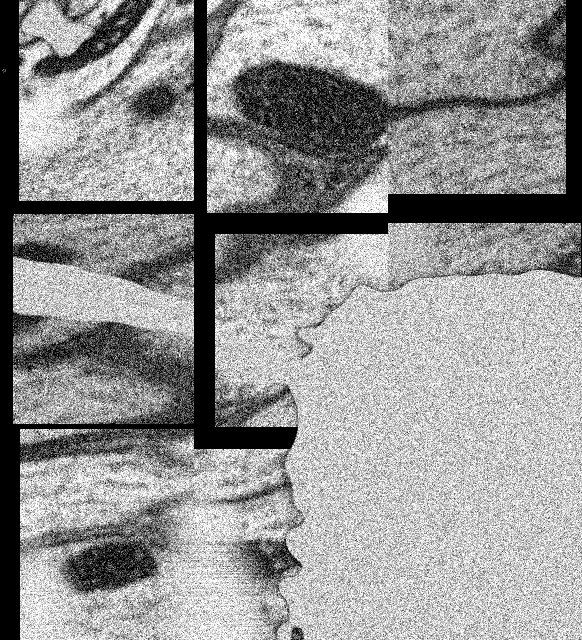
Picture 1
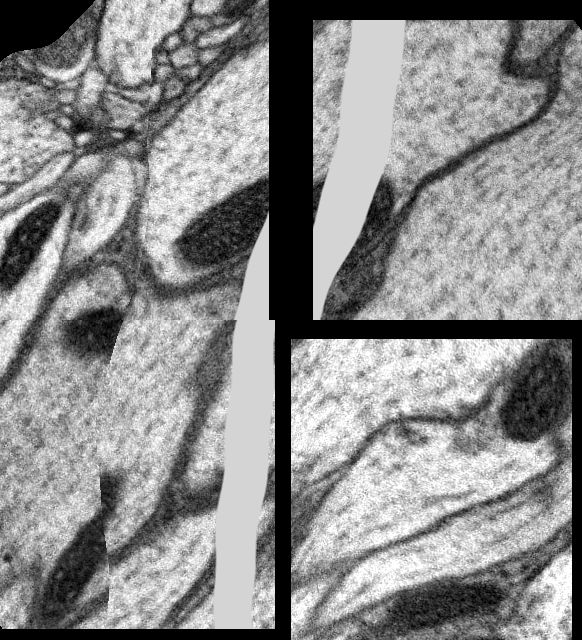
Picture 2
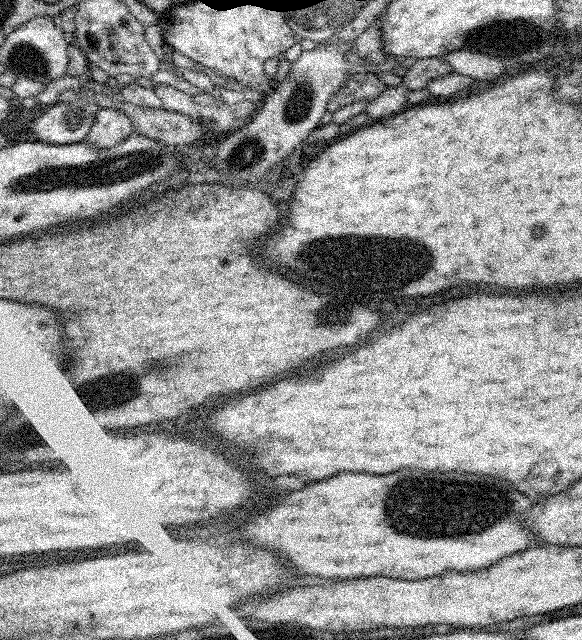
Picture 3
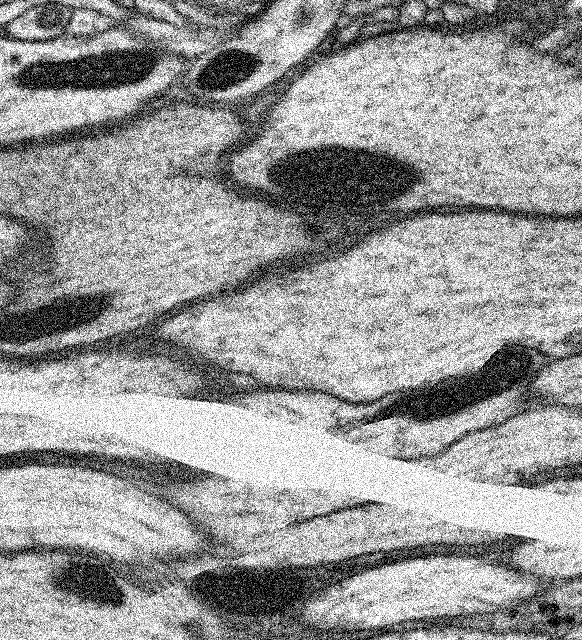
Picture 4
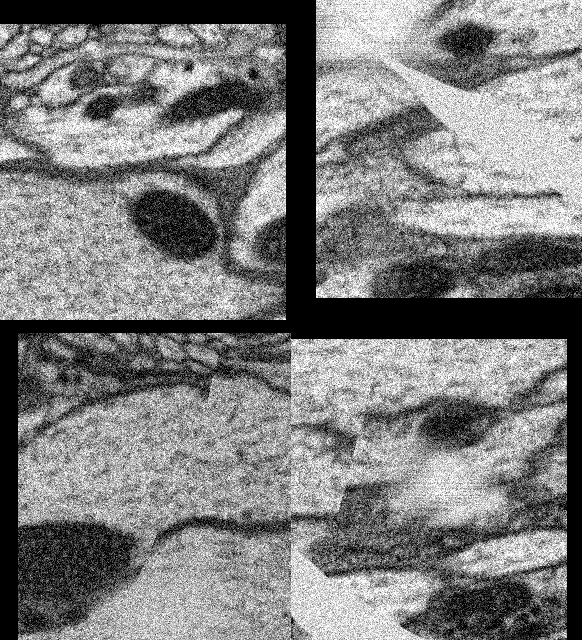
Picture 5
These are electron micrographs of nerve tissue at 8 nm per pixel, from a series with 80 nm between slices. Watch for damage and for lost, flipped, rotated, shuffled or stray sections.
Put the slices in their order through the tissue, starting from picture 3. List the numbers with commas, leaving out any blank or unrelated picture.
3, 4, 1, 2, 5

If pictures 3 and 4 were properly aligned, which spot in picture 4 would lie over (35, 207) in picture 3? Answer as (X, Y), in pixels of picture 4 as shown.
(20, 107)

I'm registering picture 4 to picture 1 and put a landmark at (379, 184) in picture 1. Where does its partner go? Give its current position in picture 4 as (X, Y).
(383, 241)

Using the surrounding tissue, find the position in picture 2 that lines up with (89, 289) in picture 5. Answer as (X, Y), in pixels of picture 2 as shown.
(75, 474)

